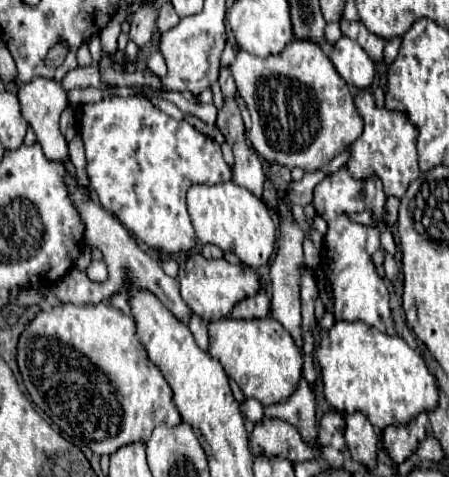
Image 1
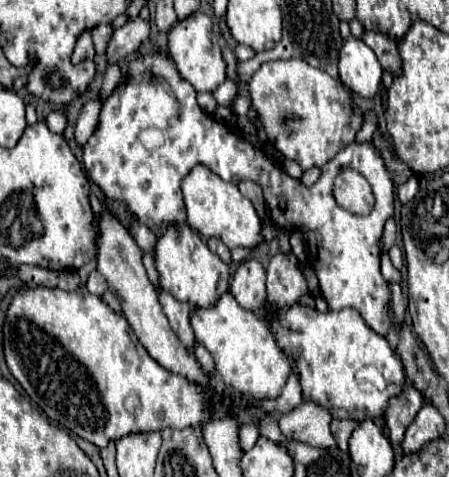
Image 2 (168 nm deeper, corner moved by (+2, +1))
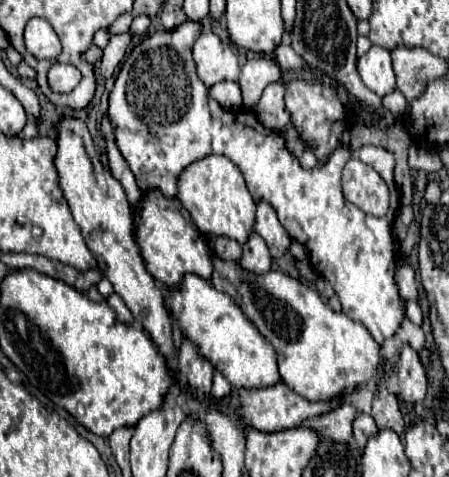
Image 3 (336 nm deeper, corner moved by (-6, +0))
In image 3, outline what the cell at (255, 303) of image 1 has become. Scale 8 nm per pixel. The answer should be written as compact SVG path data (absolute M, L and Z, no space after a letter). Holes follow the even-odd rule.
M252 233L250 239L244 243L244 255L242 255L240 265L246 271L252 271L254 275L264 275L270 271L272 255L270 255L264 239L260 239L260 235Z

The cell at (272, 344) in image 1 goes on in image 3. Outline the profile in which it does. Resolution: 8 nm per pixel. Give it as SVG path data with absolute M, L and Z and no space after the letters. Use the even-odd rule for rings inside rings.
M186 275L182 289L170 289L166 297L166 307L178 317L184 337L192 339L206 359L224 373L224 377L234 387L272 387L280 381L280 373L276 367L276 349L260 331L256 331L256 325L232 303L230 295L224 295L224 291L216 291L212 283L204 281L198 275Z

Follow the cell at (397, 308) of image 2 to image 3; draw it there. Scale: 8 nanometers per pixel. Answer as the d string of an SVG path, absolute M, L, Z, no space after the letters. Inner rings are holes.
M406 343L402 345L400 359L396 363L396 373L398 373L398 385L400 385L400 399L408 405L414 405L426 397L428 389L428 379L424 373L424 367L418 359L418 353Z

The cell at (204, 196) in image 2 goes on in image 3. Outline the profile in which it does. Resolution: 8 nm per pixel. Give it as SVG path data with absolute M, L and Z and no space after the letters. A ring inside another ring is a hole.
M208 155L188 165L178 179L178 199L202 235L224 235L244 245L254 231L256 203L246 189L240 169L224 155Z

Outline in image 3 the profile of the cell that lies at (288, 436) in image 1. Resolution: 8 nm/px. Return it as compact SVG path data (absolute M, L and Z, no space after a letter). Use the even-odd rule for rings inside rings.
M348 401L340 403L336 409L306 419L302 423L302 427L314 429L322 439L332 439L332 441L340 441L340 443L348 443L352 439L352 421L356 417L356 407Z

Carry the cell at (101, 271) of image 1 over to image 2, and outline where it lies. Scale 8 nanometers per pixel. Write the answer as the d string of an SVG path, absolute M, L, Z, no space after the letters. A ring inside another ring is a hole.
M94 270L94 272L88 276L88 292L90 292L90 294L96 294L96 296L102 296L102 294L106 292L106 288L108 288L106 280Z

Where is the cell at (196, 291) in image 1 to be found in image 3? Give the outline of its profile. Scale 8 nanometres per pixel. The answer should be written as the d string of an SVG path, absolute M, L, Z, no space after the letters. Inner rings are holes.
M160 191L146 193L142 211L134 215L134 225L142 259L156 281L162 281L172 289L180 287L186 273L200 275L206 281L212 277L212 251L178 199L166 199Z

